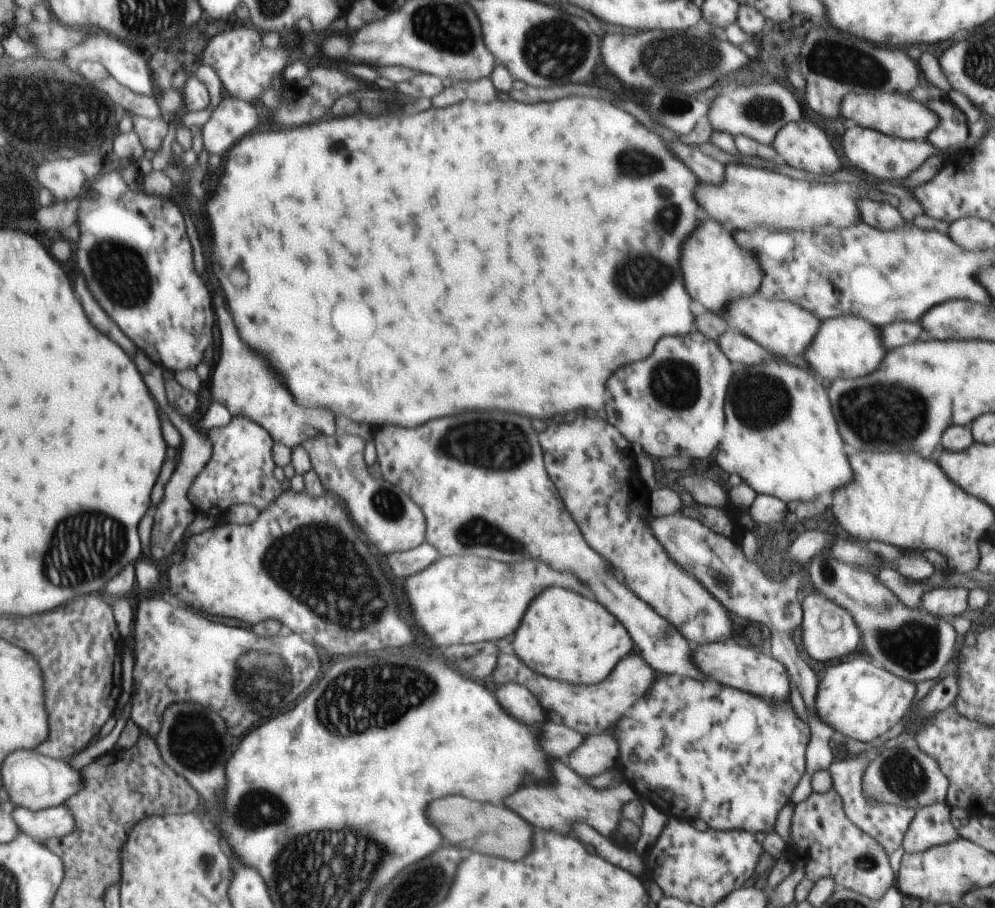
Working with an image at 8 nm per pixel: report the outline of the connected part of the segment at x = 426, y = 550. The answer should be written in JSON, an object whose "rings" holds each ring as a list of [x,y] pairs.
{"rings":[[[423,542],[420,546],[400,554],[390,554],[388,568],[394,578],[406,578],[428,568],[438,558],[438,551],[432,545]]]}

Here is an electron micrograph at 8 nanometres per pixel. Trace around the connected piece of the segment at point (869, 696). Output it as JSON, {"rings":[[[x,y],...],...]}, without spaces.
{"rings":[[[856,654],[856,658],[840,662],[823,674],[817,690],[816,716],[833,731],[860,742],[872,742],[886,734],[906,714],[916,690],[915,683],[896,677],[866,654]]]}

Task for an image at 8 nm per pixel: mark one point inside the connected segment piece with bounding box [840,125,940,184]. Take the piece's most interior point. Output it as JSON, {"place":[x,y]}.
{"place":[889,158]}

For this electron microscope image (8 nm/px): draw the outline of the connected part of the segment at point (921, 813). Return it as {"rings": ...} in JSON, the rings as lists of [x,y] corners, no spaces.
{"rings":[[[946,802],[915,809],[914,818],[903,838],[905,852],[921,853],[958,840],[960,836],[950,818],[950,806]]]}

